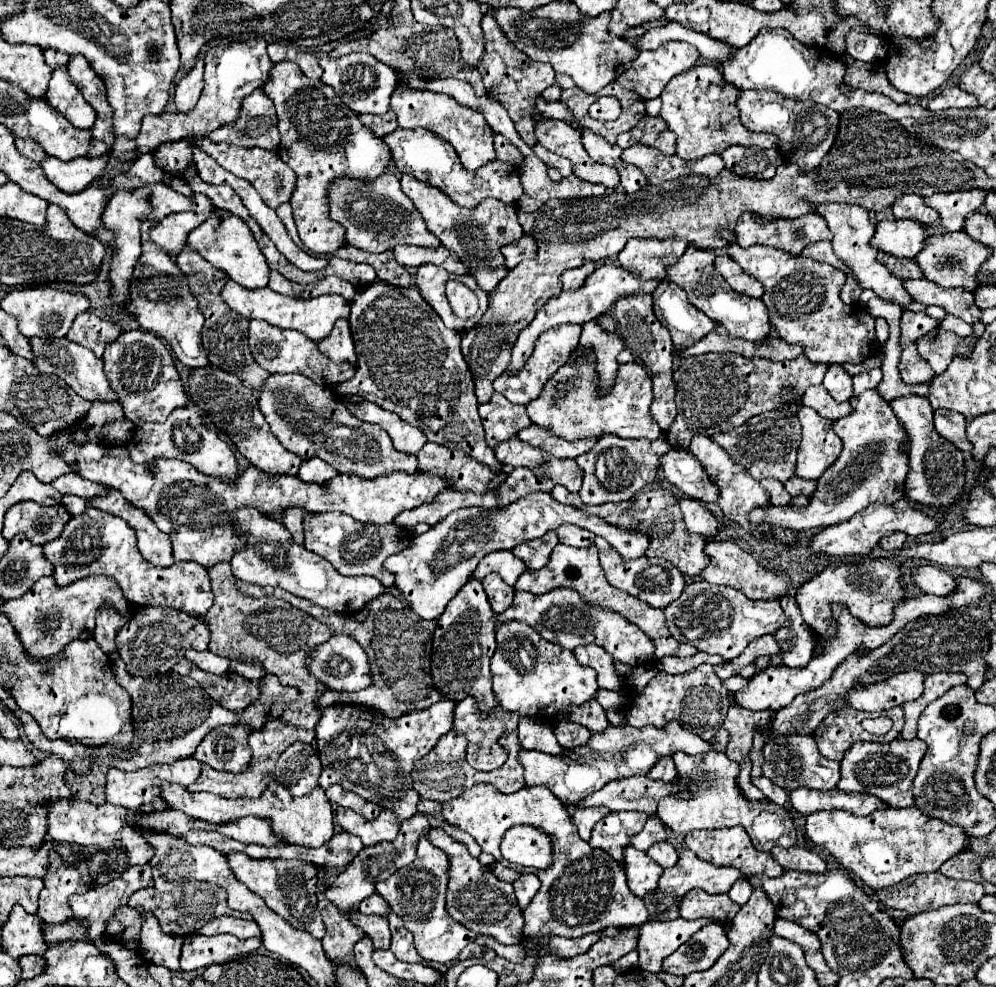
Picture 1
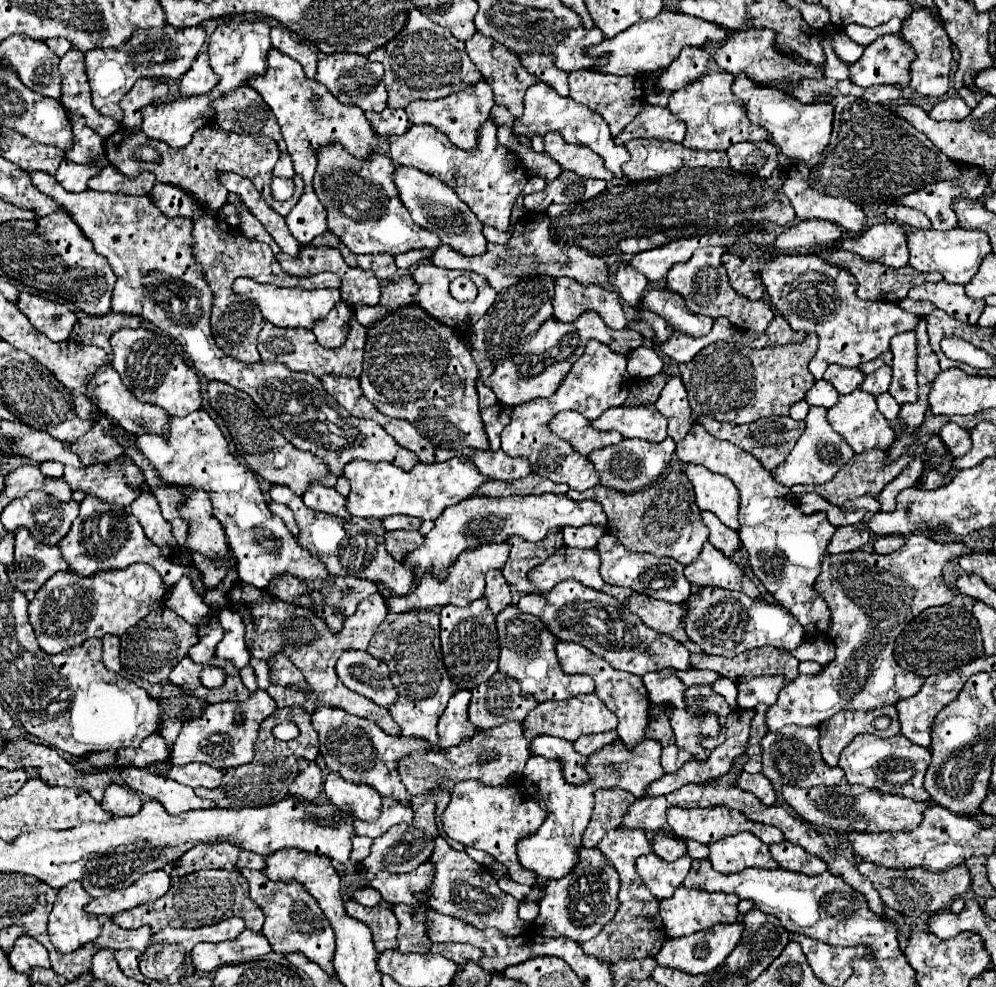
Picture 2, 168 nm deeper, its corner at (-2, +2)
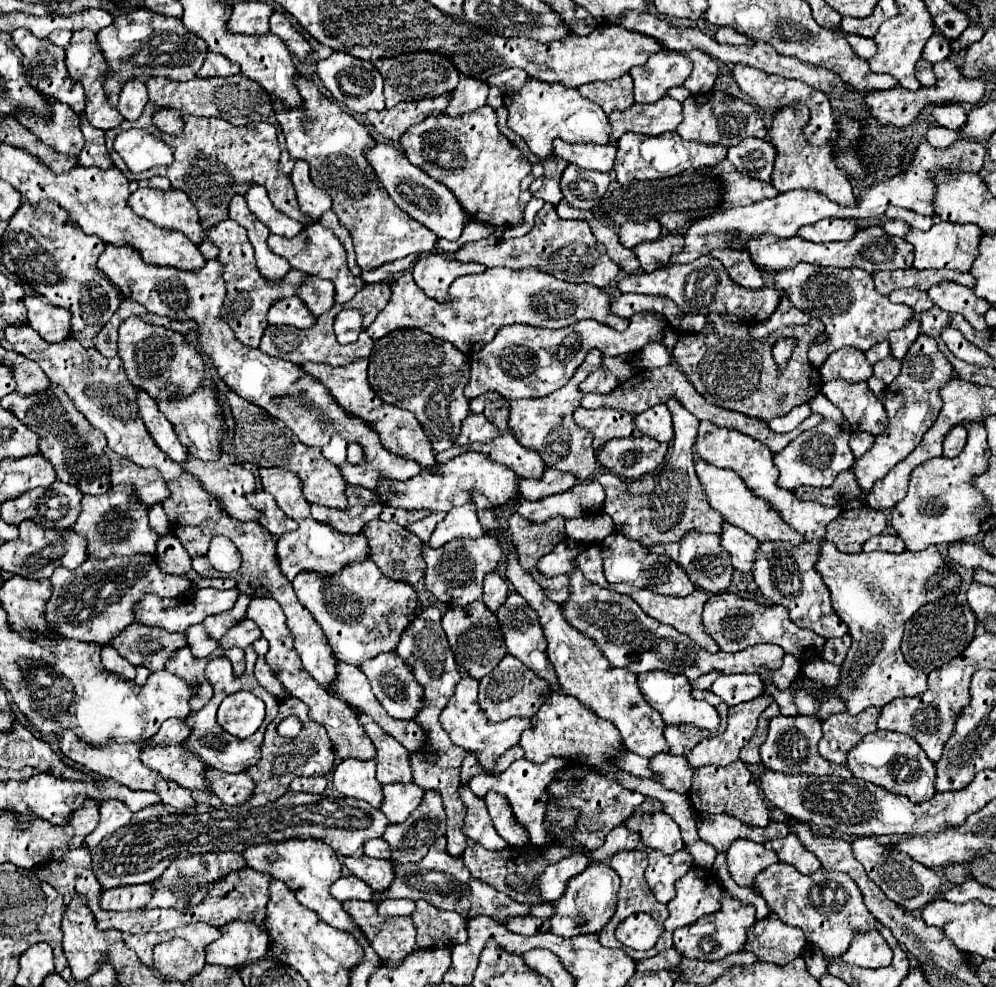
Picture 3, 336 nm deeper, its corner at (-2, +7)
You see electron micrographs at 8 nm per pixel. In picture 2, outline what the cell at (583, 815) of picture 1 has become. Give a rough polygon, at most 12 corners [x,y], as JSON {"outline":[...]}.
{"outline":[[617,787],[595,793],[583,847],[597,847],[619,827],[633,795]]}

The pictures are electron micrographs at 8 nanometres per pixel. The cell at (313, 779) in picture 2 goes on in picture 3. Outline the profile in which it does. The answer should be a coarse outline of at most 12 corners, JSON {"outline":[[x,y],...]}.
{"outline":[[299,776],[289,790],[321,794],[327,786],[325,776]]}

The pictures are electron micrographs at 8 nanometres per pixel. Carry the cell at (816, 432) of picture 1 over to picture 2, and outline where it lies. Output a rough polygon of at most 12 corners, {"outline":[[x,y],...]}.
{"outline":[[811,407],[773,469],[785,487],[821,485],[853,457],[825,407]]}

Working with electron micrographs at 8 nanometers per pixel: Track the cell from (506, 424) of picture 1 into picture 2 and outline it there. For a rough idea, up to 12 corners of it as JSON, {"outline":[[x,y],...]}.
{"outline":[[497,403],[481,411],[491,451],[509,425],[511,407]]}

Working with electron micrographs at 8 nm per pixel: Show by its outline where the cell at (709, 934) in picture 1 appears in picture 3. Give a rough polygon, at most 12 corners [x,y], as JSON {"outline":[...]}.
{"outline":[[725,892],[719,912],[673,932],[693,960],[743,950],[755,908]]}

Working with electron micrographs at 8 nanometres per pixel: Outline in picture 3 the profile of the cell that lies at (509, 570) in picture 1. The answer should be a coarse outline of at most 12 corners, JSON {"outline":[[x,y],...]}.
{"outline":[[499,538],[425,546],[425,586],[465,608],[483,598],[483,578],[503,550]]}

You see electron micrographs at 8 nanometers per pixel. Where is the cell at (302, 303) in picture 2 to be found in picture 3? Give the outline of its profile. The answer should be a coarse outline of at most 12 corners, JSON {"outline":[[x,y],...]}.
{"outline":[[299,296],[277,300],[269,324],[313,326],[313,314]]}

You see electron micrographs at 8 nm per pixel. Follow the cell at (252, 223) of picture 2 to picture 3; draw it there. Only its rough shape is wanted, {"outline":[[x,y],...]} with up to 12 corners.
{"outline":[[319,224],[267,244],[291,268],[331,280],[339,304],[365,286],[343,244]]}

